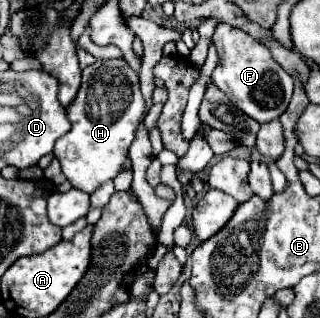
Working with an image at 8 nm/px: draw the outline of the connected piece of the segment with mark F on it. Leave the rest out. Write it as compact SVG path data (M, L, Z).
M219 23L213 41L219 53L219 61L213 69L211 81L229 97L229 101L233 101L233 105L237 105L243 113L257 119L259 123L279 119L293 95L291 75L271 57L265 45L261 45L257 39L237 27Z

